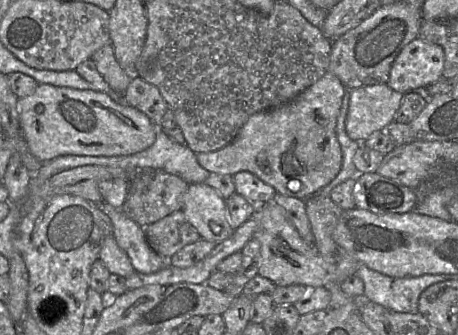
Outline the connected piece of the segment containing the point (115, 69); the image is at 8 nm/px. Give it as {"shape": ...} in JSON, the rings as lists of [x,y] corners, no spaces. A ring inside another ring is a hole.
{"shape":[[[112,45],[97,50],[91,60],[109,87],[118,94],[124,94],[132,78],[118,63]]]}

